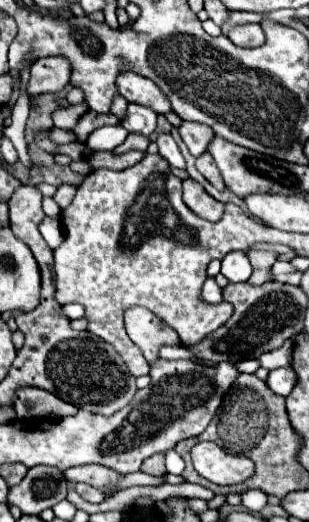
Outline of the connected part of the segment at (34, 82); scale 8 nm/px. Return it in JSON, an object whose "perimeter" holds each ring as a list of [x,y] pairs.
{"perimeter":[[[66,56],[38,58],[30,72],[28,94],[38,96],[46,92],[60,92],[70,84],[70,64]]]}

